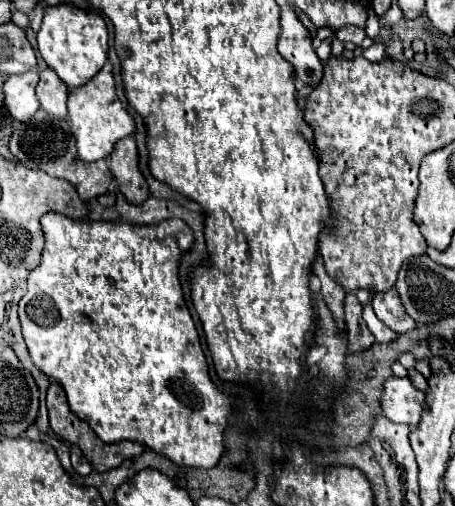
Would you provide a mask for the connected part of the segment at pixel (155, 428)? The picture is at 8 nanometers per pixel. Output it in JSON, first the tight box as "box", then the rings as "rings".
{"box":[20,212,232,468],"rings":[[[48,212],[42,216],[42,230],[46,236],[46,248],[42,252],[40,266],[28,278],[28,292],[20,300],[20,322],[24,340],[30,352],[32,362],[50,378],[60,382],[66,390],[68,404],[72,404],[72,412],[76,412],[104,442],[116,440],[132,440],[150,446],[154,452],[170,458],[174,464],[190,466],[190,468],[214,468],[220,456],[226,452],[224,434],[228,430],[228,416],[232,412],[232,402],[226,392],[220,392],[208,376],[208,362],[200,346],[200,336],[194,326],[194,320],[188,312],[182,284],[178,276],[182,254],[186,254],[194,244],[194,234],[184,220],[172,218],[164,220],[164,224],[154,226],[134,226],[124,222],[90,222],[90,220],[72,220],[58,212]]]}

